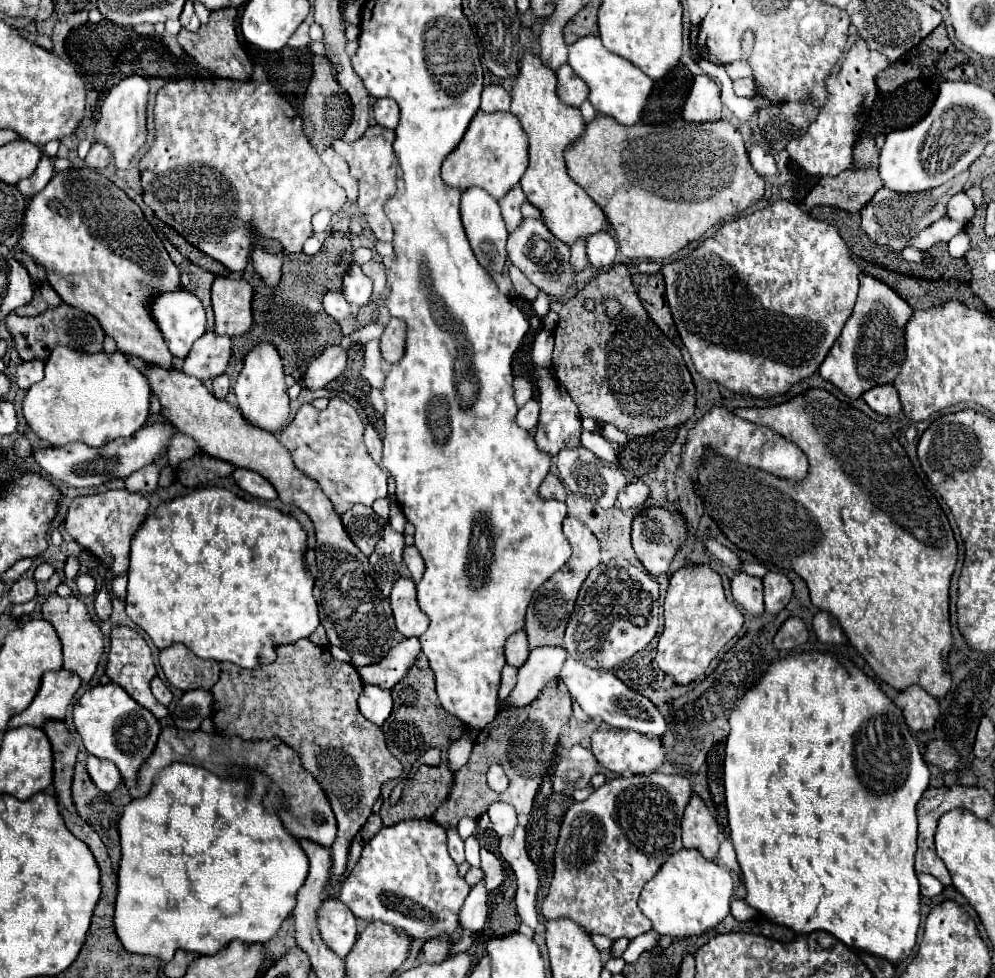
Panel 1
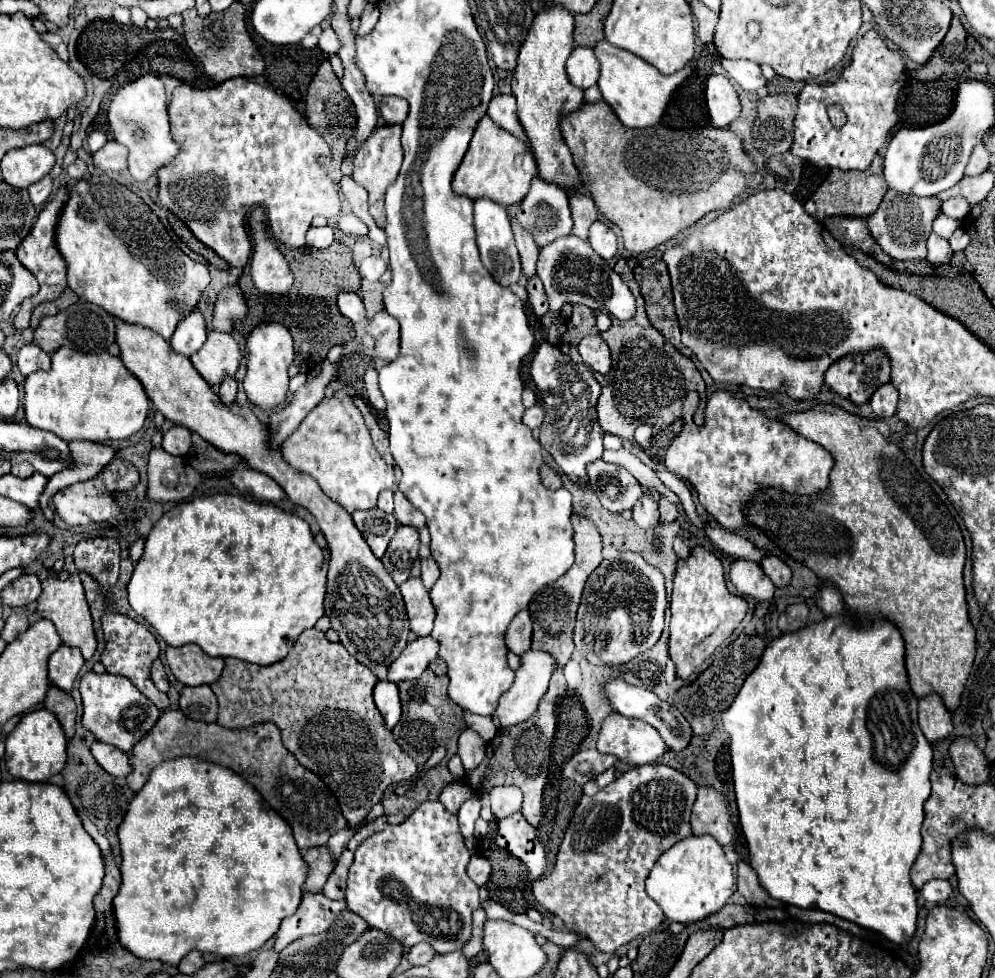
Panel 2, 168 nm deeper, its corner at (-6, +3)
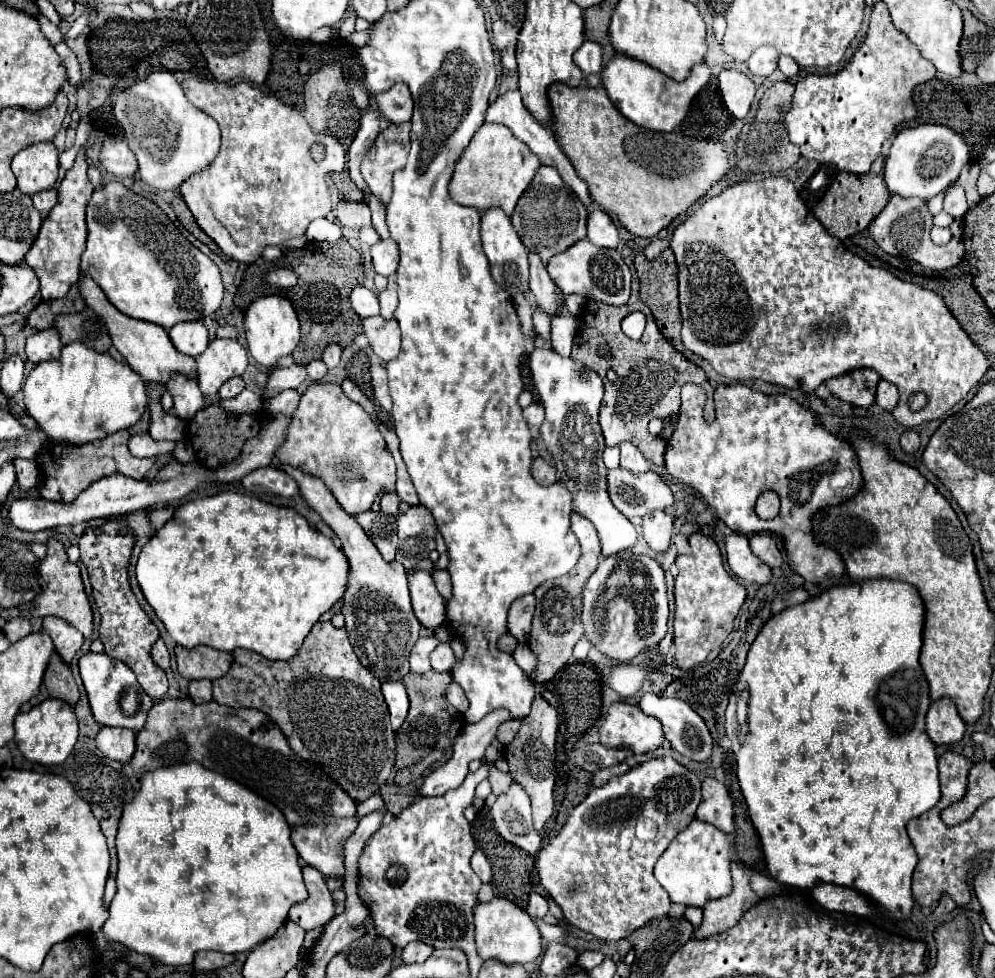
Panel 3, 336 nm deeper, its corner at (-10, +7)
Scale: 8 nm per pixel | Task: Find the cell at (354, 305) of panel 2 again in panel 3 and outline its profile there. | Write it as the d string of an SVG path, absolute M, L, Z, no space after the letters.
M358 285L352 289L350 295L350 303L354 307L354 311L364 319L364 317L374 317L380 315L380 305L378 305L378 297L374 291L366 289L364 285Z

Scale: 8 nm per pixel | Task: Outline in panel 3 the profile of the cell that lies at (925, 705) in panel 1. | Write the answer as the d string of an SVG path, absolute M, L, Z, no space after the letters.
M944 697L938 701L932 701L928 715L926 715L926 733L936 745L948 745L962 739L966 731L966 725L962 717L958 715L956 705L952 699Z

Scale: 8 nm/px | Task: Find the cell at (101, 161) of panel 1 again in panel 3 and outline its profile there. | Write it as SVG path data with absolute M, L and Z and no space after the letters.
M106 137L100 153L102 167L114 177L134 177L138 163L122 137Z

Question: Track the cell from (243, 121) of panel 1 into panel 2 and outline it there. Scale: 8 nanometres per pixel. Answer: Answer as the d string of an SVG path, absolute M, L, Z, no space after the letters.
M236 77L236 79L228 79L216 87L210 87L210 89L194 89L186 83L178 85L174 91L172 91L172 99L170 99L170 105L168 105L168 115L170 115L170 127L172 127L172 139L176 139L180 143L180 151L176 155L176 159L172 159L172 163L160 167L158 171L158 197L162 201L164 207L168 207L176 217L180 217L188 229L196 235L198 241L202 241L206 247L210 247L212 251L216 251L224 261L228 261L232 267L244 267L248 261L250 261L250 255L252 255L252 239L250 239L250 233L248 233L248 217L250 217L250 211L254 207L262 207L264 213L266 213L266 223L268 223L268 231L270 235L284 243L286 247L300 248L306 245L305 236L312 223L312 219L316 215L328 215L328 217L336 217L342 209L342 197L340 197L340 187L338 183L334 183L326 171L322 169L322 165L318 163L318 157L322 155L328 155L330 149L326 145L326 141L308 125L308 121L292 107L292 103L284 97L284 95L278 95L272 87L264 87L264 85L258 85L250 79L244 79L244 77Z

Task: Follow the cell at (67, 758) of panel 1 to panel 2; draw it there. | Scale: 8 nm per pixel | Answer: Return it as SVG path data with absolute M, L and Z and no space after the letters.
M50 685L48 693L46 693L46 699L44 699L44 707L58 717L58 721L60 721L64 733L66 733L66 739L70 741L72 735L74 735L74 725L76 725L74 699L68 693Z

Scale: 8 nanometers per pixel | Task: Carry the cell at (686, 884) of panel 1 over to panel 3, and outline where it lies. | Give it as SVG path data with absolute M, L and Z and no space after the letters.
M692 819L692 823L680 831L662 853L654 867L654 875L668 891L672 903L682 903L686 907L704 907L704 903L712 899L726 897L732 891L730 847L726 835L714 825Z

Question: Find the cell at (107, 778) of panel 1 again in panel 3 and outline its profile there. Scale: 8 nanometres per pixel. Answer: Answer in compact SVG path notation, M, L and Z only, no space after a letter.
M102 727L96 735L96 745L106 757L126 763L134 755L134 739L136 733L126 727Z

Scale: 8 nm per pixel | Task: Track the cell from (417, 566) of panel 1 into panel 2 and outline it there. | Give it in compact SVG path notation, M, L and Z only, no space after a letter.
M432 557L420 559L420 565L422 565L422 583L424 583L426 589L430 589L430 587L436 583L438 575L440 575L438 565L436 565L436 561L434 561Z

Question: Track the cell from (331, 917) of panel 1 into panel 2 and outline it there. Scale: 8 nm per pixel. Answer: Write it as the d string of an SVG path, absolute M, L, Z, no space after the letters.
M304 893L302 903L292 917L286 917L276 933L274 951L280 953L288 943L304 937L304 935L320 935L326 933L332 923L342 915L348 903L332 901L322 893Z

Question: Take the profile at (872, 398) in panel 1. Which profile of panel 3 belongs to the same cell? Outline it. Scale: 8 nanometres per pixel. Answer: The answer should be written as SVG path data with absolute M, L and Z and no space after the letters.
M880 379L876 389L876 405L882 407L884 411L892 411L898 405L898 391L892 383Z

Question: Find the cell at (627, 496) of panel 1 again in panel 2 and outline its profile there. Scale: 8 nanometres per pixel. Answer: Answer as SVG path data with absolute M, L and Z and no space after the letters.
M644 493L642 499L636 501L636 507L632 509L634 511L634 521L642 527L642 529L652 529L658 525L658 503L656 499L650 495L650 493Z

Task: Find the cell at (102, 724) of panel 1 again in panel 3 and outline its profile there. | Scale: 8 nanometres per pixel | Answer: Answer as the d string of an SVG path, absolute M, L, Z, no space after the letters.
M92 651L84 653L80 657L78 665L80 665L80 677L84 681L84 687L86 687L86 693L90 699L90 707L92 707L96 721L100 725L128 727L128 729L140 731L144 727L148 711L154 703L140 687L132 669L126 663L114 659L106 653L92 653Z

